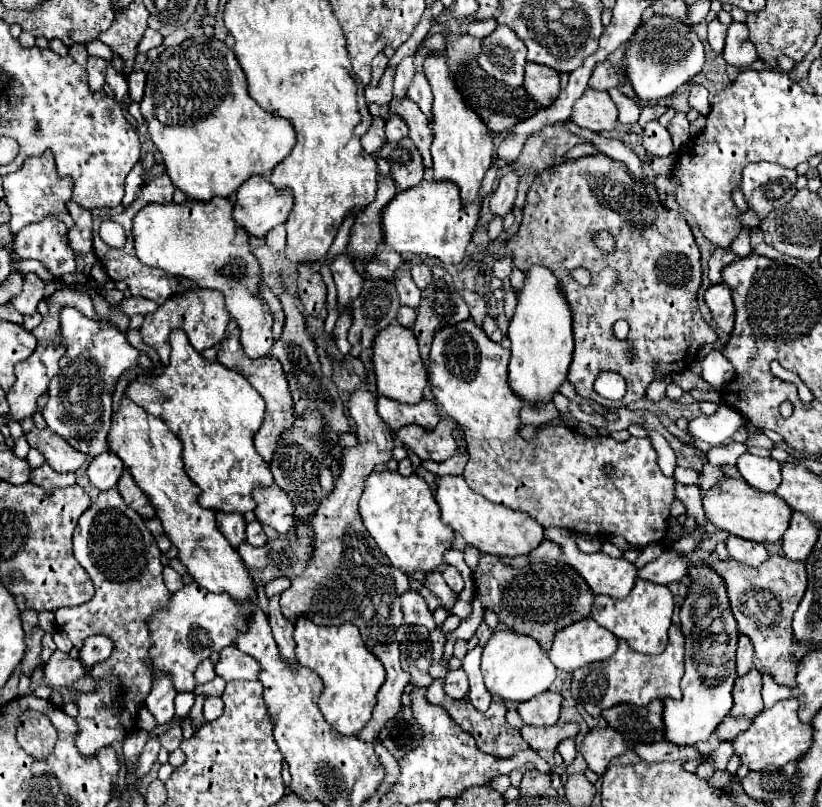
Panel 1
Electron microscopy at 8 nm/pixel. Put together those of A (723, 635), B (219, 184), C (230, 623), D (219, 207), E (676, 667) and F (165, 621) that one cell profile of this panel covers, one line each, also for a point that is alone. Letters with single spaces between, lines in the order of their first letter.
A
B
C F
D
E

